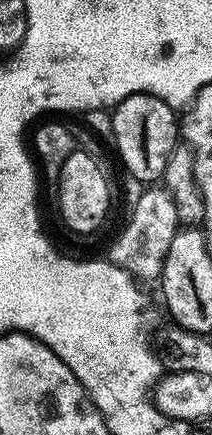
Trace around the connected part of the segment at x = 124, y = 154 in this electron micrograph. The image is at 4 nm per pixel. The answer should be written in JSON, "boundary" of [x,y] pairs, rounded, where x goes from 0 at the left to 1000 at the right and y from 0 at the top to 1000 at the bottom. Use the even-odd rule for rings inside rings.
{"boundary":[[[637,214],[528,253],[538,292],[538,340],[566,349],[566,370],[604,386],[623,407],[679,421],[736,421],[783,393],[783,375],[840,331],[840,260],[764,228],[703,214]],[[835,315],[835,317],[830,317]]]}

